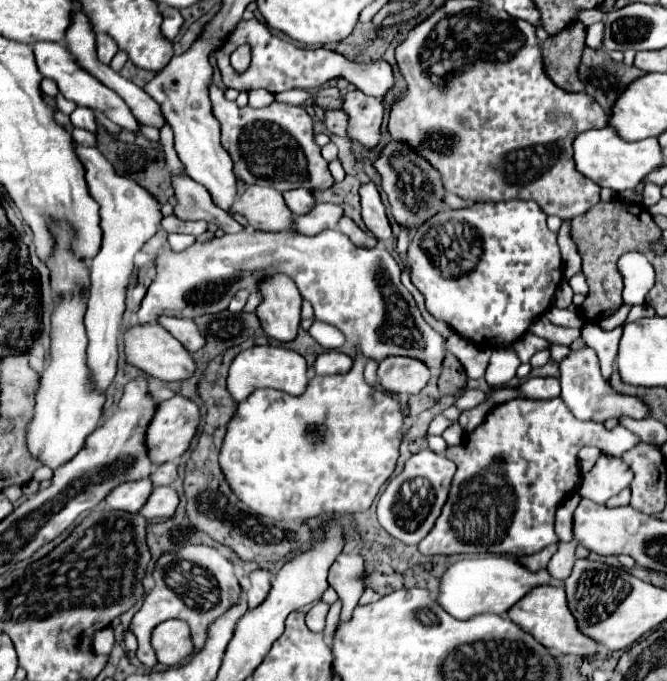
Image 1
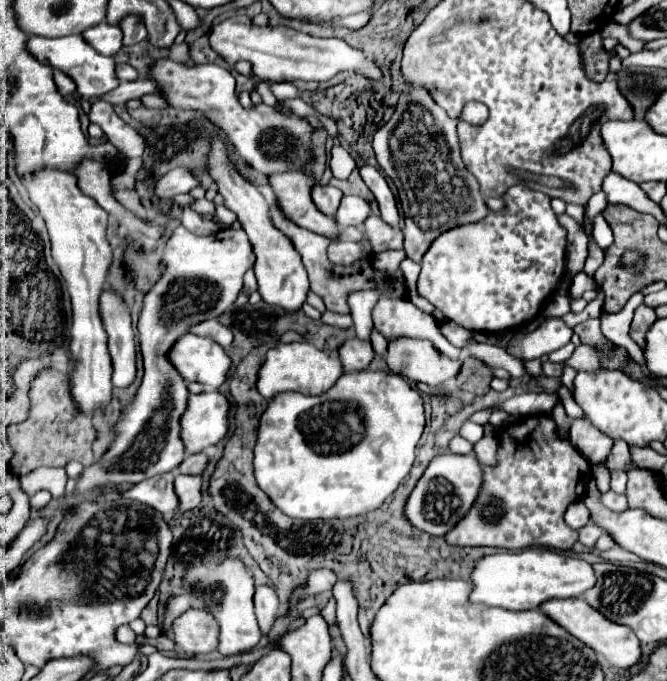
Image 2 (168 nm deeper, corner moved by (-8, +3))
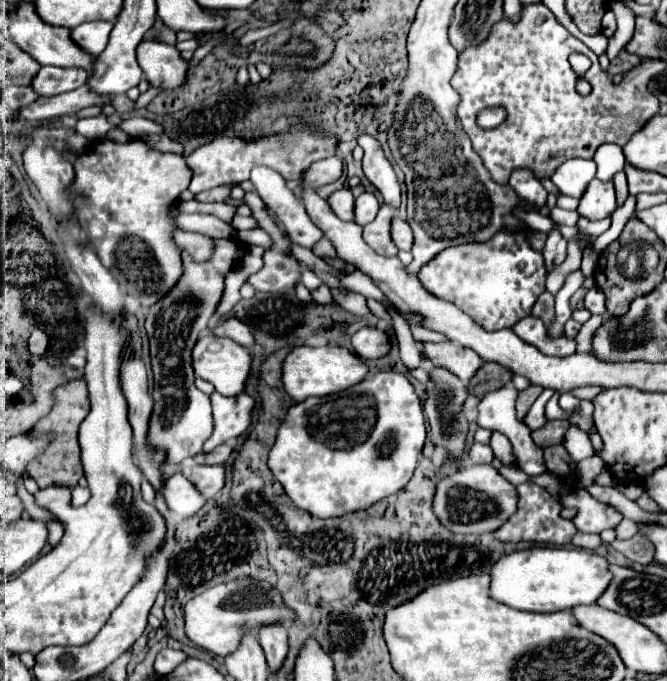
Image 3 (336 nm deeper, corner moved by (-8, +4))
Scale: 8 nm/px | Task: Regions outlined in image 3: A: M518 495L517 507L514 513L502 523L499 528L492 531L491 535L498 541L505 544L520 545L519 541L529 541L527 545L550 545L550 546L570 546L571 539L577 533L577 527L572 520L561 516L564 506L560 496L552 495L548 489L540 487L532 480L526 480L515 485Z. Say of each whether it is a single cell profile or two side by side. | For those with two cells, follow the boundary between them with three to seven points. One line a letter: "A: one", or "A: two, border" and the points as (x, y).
A: one

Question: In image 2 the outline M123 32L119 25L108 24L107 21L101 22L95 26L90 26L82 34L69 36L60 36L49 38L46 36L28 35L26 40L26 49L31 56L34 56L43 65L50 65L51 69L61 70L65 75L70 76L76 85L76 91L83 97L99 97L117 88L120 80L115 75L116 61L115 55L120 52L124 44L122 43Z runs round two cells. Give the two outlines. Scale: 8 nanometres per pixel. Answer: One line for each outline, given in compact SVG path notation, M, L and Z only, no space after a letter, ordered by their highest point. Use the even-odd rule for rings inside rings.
M107 21L86 28L82 36L98 54L103 56L115 57L124 46L123 32L119 25L108 24Z
M82 34L56 38L28 35L26 49L41 64L50 65L51 69L61 70L65 75L70 76L76 85L76 91L85 98L105 95L120 84L120 80L115 75L116 61L114 57L98 54Z

